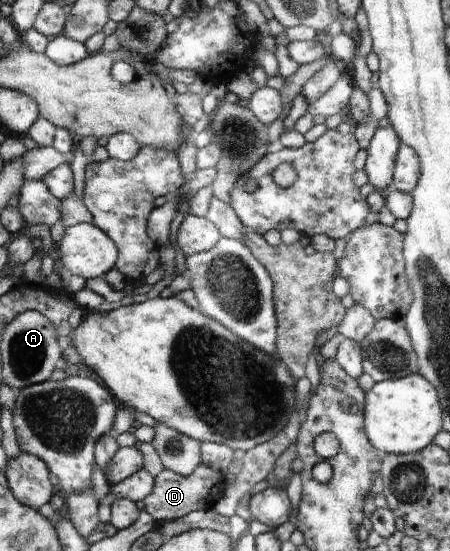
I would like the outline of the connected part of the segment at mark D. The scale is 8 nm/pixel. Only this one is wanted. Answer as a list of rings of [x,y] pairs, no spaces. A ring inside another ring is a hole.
[[[200,463],[196,470],[188,476],[182,476],[165,470],[155,478],[155,485],[152,493],[141,502],[141,509],[146,511],[156,526],[161,526],[167,522],[182,519],[188,513],[197,510],[210,510],[216,501],[223,496],[228,489],[225,477],[218,471],[210,469],[208,465]]]

